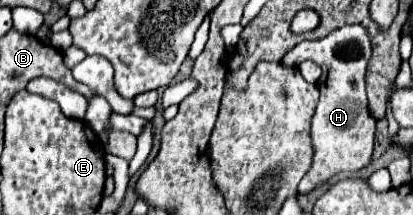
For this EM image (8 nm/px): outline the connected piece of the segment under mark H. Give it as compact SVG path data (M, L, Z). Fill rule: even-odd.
M344 25L320 41L302 41L283 57L281 63L286 67L297 67L305 59L312 59L322 67L322 77L318 81L320 101L312 117L314 163L298 185L300 193L312 193L316 185L338 173L356 173L370 165L376 131L376 119L368 111L364 89L370 57L370 35L368 29L360 25Z

